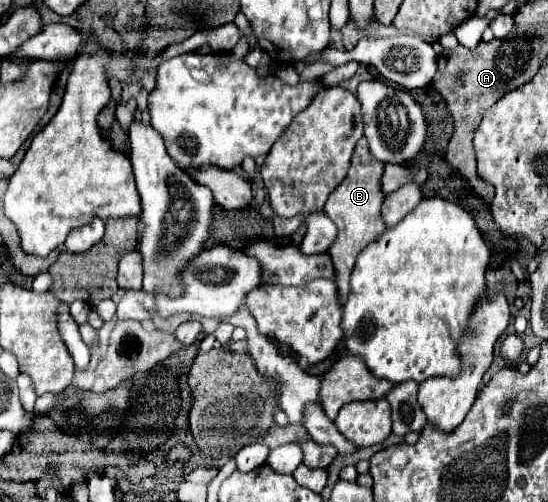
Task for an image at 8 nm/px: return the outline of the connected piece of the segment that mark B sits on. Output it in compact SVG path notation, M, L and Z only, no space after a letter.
M360 138L354 150L354 156L352 156L352 166L348 170L348 176L328 196L326 206L324 206L324 212L338 226L338 238L328 252L336 268L336 286L338 286L342 304L350 292L350 274L354 270L358 252L362 252L362 248L366 248L370 242L378 240L378 236L382 236L382 232L386 230L386 222L380 212L382 202L384 202L384 192L382 192L382 182L380 182L382 174L384 174L384 162L376 160L368 148L368 142Z

